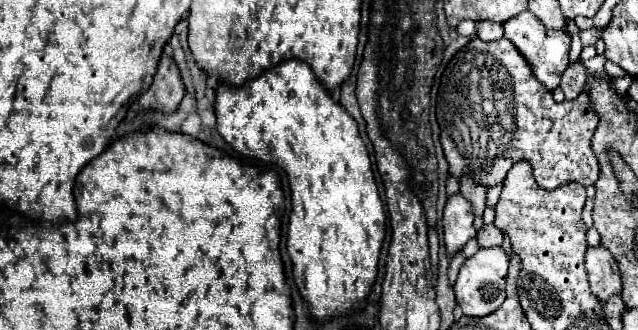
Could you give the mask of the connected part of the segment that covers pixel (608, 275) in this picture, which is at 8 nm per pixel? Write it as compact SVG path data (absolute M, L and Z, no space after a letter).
M600 245L586 251L586 273L590 289L600 301L606 301L606 297L622 291L622 275L612 253L606 247Z

